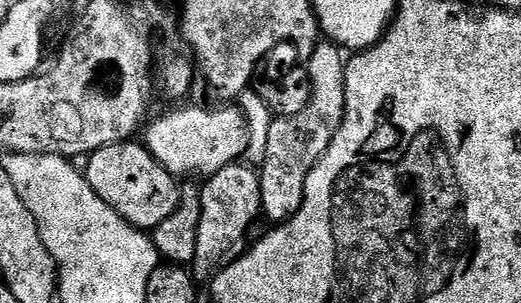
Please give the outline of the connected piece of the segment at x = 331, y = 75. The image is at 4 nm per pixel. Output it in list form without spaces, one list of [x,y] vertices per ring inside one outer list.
[[[320,42],[313,54],[306,57],[305,67],[311,79],[309,106],[296,116],[280,116],[269,126],[268,149],[261,165],[261,212],[271,222],[282,222],[292,216],[303,201],[307,176],[325,154],[329,142],[337,134],[345,114],[345,70],[347,60],[344,49],[334,42]]]

